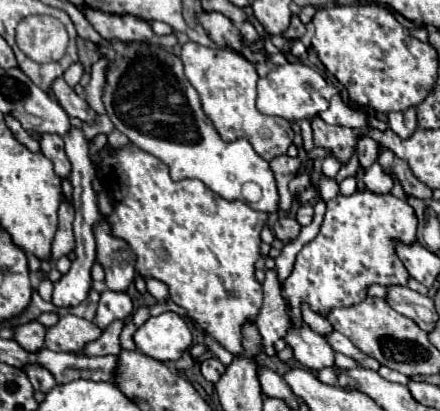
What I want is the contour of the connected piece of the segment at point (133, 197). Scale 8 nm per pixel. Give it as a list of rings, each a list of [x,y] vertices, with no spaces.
[[[133,143],[119,149],[103,147],[99,151],[97,177],[113,197],[113,213],[107,215],[105,221],[111,227],[111,235],[121,237],[135,251],[135,271],[143,279],[153,277],[163,281],[171,291],[173,303],[185,307],[189,317],[195,317],[221,347],[233,353],[233,357],[241,357],[245,353],[241,329],[245,323],[255,323],[263,301],[261,285],[253,277],[253,265],[261,255],[261,229],[267,223],[267,213],[253,211],[243,201],[229,203],[219,195],[213,195],[213,191],[197,179],[175,183],[169,177],[169,167],[161,159],[145,153]]]

